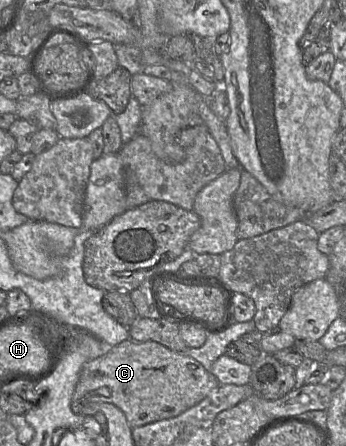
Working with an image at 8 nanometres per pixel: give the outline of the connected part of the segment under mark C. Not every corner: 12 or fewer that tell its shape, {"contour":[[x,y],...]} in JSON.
{"contour":[[130,338],[84,364],[79,415],[111,403],[131,428],[180,415],[220,383]]}

